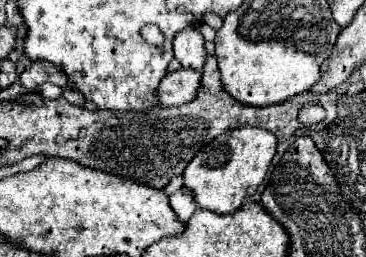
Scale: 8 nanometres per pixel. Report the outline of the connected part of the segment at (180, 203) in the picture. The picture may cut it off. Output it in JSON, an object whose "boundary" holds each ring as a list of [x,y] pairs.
{"boundary":[[[181,188],[179,192],[175,192],[175,194],[169,198],[169,204],[171,204],[171,208],[175,210],[175,214],[177,214],[183,222],[187,222],[187,220],[193,216],[193,212],[197,210],[197,204],[195,204],[195,200],[193,200],[193,194],[191,194],[187,188]]]}

